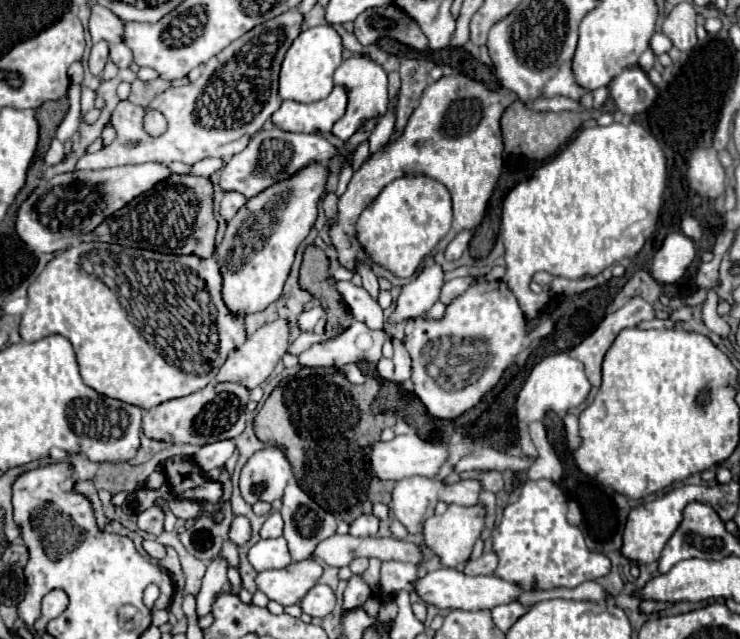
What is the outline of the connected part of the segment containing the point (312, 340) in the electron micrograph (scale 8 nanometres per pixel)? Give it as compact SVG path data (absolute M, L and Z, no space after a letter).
M306 332L306 334L300 334L292 344L290 344L290 348L288 348L288 354L294 354L294 356L298 356L300 352L304 352L306 348L310 348L312 344L316 344L316 342L320 342L320 338L314 334L314 332Z

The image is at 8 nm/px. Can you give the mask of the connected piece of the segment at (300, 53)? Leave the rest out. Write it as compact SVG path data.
M316 26L304 30L286 52L286 58L282 62L280 70L280 98L282 100L296 100L296 102L316 102L326 98L332 88L332 76L334 70L342 62L342 38L332 26Z

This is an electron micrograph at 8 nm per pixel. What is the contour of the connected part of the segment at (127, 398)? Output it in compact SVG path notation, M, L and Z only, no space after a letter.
M82 242L78 246L70 246L68 250L56 254L54 260L50 260L48 266L34 280L34 284L30 284L30 288L28 288L28 308L22 314L22 322L20 322L20 336L22 336L24 342L36 342L36 340L42 340L50 334L66 336L76 350L80 376L90 388L94 388L98 394L104 394L108 398L116 398L116 400L122 400L122 402L128 402L128 404L134 404L138 408L148 410L148 408L158 406L166 400L188 396L196 390L202 390L206 384L214 382L218 370L226 362L228 352L238 348L240 344L244 344L244 340L246 340L244 320L230 316L228 308L222 302L220 290L222 290L222 276L220 276L220 266L218 266L216 256L202 260L198 256L174 256L174 254L162 254L162 252L142 252L142 248L138 248L138 252L134 252L134 248L122 248L118 244Z

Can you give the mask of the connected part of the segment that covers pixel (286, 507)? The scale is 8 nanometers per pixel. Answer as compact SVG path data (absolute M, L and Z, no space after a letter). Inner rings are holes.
M288 484L286 486L280 514L284 518L284 534L282 536L288 542L288 552L290 552L294 562L310 558L314 548L322 540L326 540L328 536L332 536L336 532L336 518L330 512L324 512L304 490L300 490L298 484Z

